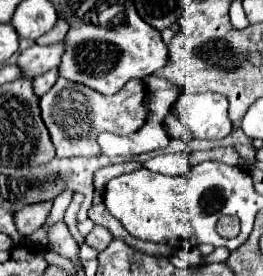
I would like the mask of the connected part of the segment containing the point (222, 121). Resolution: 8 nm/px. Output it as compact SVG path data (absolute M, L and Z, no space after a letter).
M220 93L178 95L172 105L174 117L186 125L196 139L222 139L230 133L232 121L228 119L228 101Z

